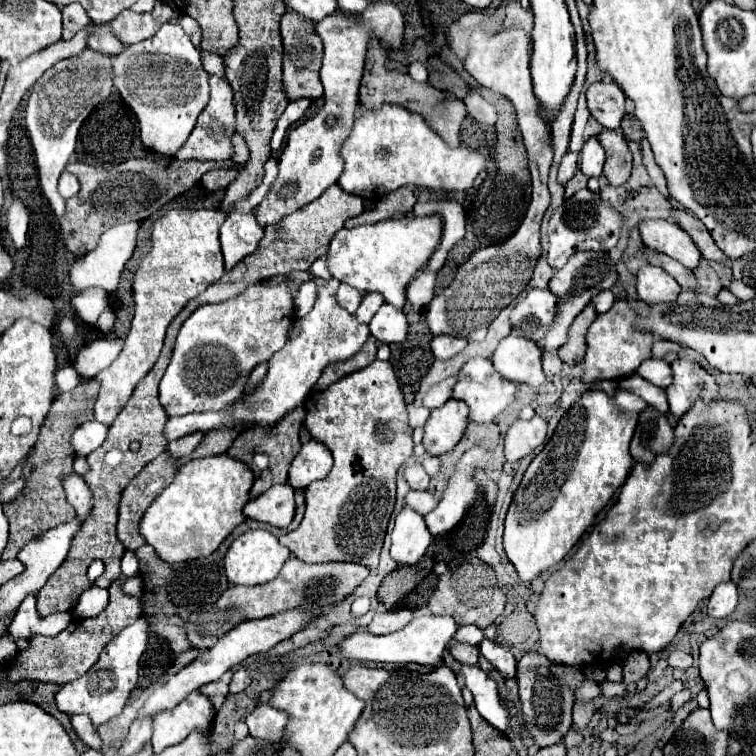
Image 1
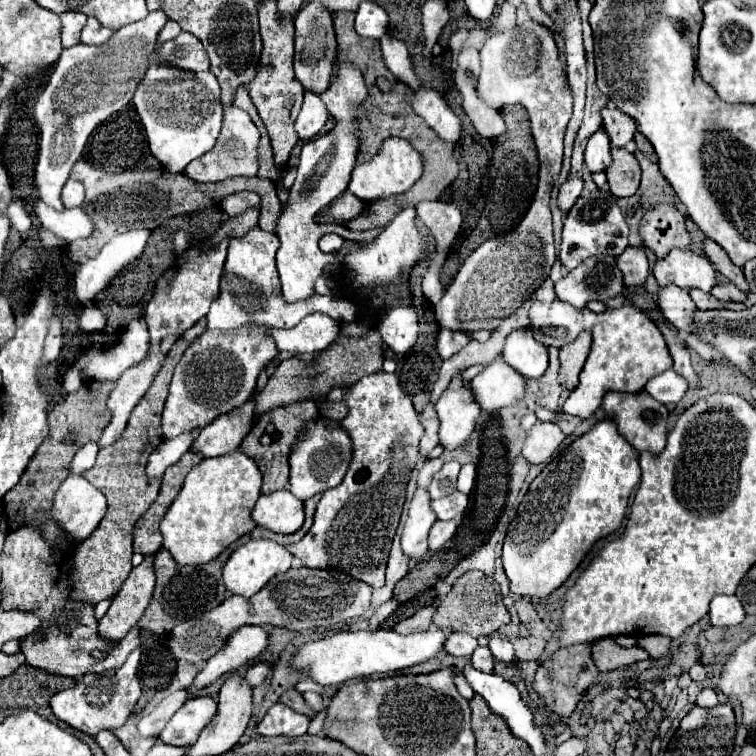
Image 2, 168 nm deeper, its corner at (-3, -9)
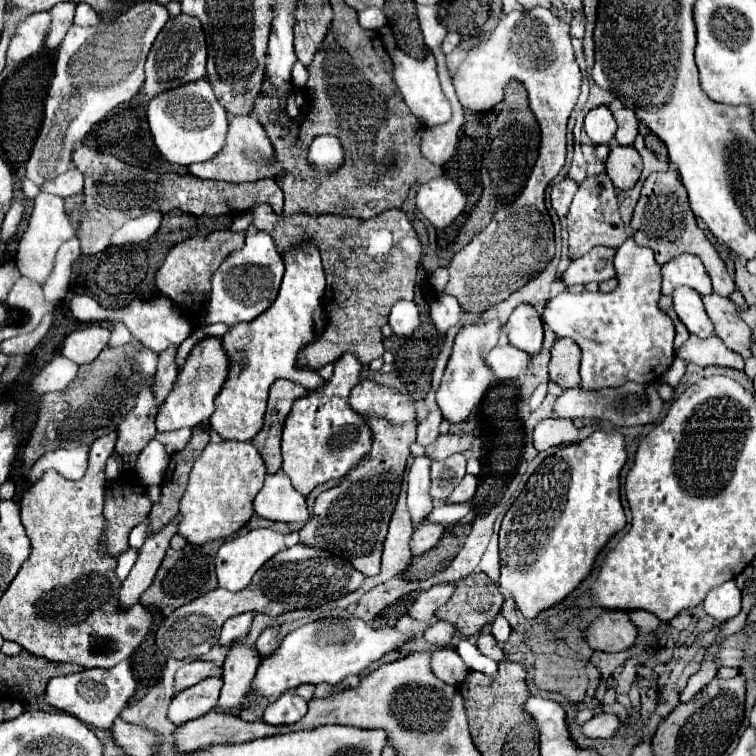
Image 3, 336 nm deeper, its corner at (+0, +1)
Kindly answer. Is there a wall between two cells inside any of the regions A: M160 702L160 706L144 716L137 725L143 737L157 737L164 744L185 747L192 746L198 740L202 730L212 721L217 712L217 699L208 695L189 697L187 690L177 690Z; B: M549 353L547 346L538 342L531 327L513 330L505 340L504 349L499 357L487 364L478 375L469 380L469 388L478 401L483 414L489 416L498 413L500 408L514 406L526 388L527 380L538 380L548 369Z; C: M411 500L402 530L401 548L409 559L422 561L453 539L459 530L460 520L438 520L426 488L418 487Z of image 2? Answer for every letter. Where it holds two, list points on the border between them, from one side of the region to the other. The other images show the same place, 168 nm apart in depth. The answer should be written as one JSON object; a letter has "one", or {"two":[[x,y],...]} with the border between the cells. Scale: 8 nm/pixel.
{"A":{"two":[[189,698],[167,720],[158,738]]},"B":{"two":[[500,355],[513,367],[526,380]]},"C":{"two":[[436,518],[431,525],[427,537],[428,551],[430,553]]}}

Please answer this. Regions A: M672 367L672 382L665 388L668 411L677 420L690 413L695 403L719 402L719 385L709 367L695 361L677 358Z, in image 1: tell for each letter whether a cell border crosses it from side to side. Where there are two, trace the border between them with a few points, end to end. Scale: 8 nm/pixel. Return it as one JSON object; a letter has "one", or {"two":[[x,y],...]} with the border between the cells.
{"A":"one"}

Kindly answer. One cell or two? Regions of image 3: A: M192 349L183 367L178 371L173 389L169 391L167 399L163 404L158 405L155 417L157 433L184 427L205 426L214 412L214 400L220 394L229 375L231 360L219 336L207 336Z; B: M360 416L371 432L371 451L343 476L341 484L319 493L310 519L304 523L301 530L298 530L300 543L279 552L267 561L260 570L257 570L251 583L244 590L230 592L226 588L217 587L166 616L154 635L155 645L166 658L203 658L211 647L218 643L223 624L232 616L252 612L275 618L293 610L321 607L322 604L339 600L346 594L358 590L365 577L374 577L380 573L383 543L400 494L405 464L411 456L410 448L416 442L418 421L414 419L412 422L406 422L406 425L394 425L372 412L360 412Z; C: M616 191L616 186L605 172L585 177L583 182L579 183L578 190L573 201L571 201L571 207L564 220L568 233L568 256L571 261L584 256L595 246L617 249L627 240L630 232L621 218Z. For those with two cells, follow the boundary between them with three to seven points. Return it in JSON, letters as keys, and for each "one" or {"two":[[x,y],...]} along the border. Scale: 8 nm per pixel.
{"A":"one","B":{"two":[[300,543],[310,547],[327,549],[348,561],[366,576]]},"C":"one"}

